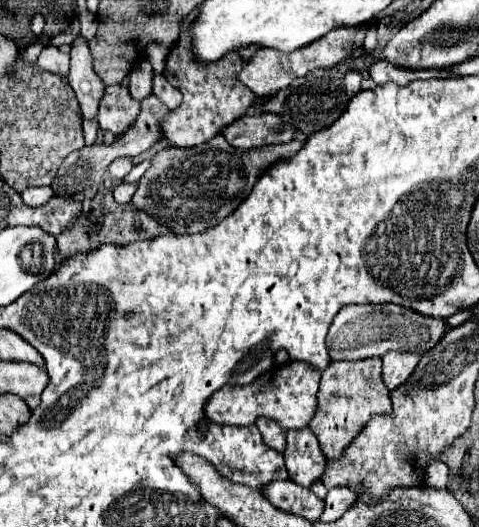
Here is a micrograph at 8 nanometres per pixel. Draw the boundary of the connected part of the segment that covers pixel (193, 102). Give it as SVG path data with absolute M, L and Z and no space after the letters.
M183 25L181 37L173 45L163 73L167 81L183 93L183 103L165 117L165 123L161 123L165 139L171 141L175 147L195 147L209 141L213 135L221 133L223 127L243 117L257 99L257 95L237 79L237 75L243 69L243 61L239 53L231 51L229 55L225 55L225 59L203 67L193 61L189 39L185 35L187 27L189 25Z

